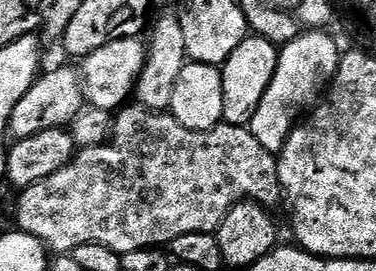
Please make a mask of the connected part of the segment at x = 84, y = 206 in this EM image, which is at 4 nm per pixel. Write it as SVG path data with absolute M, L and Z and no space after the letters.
M129 103L112 118L112 136L105 144L86 149L78 148L74 152L73 159L63 167L59 167L59 171L55 171L55 175L20 190L19 197L21 199L17 203L16 228L27 235L35 235L35 239L39 239L45 244L46 250L57 255L69 255L72 254L75 247L79 247L83 243L99 243L111 247L111 251L122 254L127 251L165 247L169 242L179 239L179 235L216 233L217 228L223 223L223 219L231 211L231 207L235 207L240 201L251 200L266 207L273 207L277 200L279 202L282 200L283 194L279 183L277 157L271 151L267 151L267 147L263 147L263 143L259 143L259 139L255 139L255 135L251 135L249 128L220 123L211 130L188 130L168 112L145 109L139 104Z

